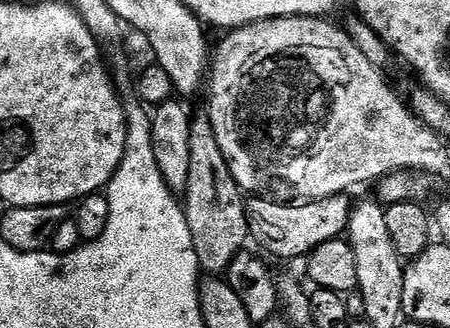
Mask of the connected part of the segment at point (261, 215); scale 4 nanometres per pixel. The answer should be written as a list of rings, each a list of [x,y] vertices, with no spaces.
[[[336,193],[333,197],[319,199],[318,201],[305,201],[297,203],[301,205],[284,205],[281,201],[268,201],[265,197],[253,195],[245,202],[245,214],[247,215],[247,227],[252,244],[257,244],[258,250],[266,249],[273,257],[282,257],[285,261],[293,261],[296,257],[308,258],[315,247],[319,247],[328,241],[338,240],[346,232],[349,217],[352,214],[354,202],[344,193]]]

